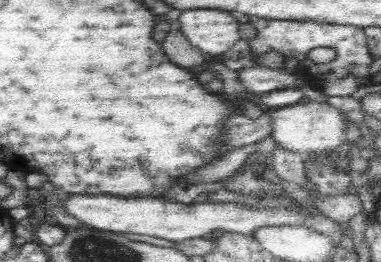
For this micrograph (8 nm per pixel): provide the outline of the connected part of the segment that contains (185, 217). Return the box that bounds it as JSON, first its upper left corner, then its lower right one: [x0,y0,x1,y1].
[59,194,302,242]

